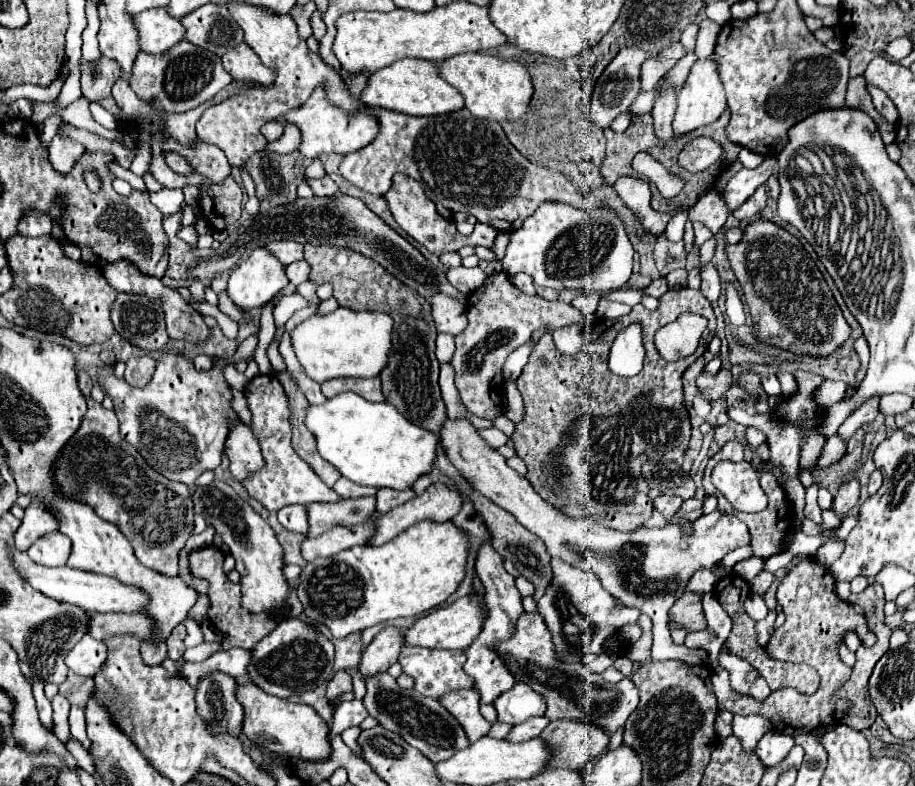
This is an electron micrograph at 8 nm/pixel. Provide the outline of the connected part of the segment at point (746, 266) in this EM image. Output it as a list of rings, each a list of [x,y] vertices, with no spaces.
[[[755,219],[745,227],[741,243],[727,245],[727,257],[751,309],[755,335],[763,343],[793,353],[827,357],[849,339],[851,327],[829,291],[823,273],[789,231],[771,221]]]

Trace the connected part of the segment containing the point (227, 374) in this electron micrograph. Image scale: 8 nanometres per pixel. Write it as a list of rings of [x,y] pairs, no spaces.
[[[225,365],[225,369],[223,369],[223,377],[225,377],[225,381],[233,387],[233,389],[239,389],[239,391],[243,391],[245,387],[245,383],[247,383],[247,377],[243,375],[243,373],[239,373],[233,365]]]

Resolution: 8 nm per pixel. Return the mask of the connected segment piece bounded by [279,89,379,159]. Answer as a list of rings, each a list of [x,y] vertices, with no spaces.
[[[317,89],[309,101],[289,113],[285,113],[281,119],[281,123],[285,125],[295,125],[301,133],[301,145],[299,145],[299,153],[307,159],[315,159],[321,153],[339,153],[339,155],[347,155],[353,151],[359,151],[361,147],[369,145],[375,137],[377,137],[377,119],[373,119],[373,115],[367,113],[343,113],[341,109],[337,109],[335,105],[331,105],[325,97],[325,93],[321,89]]]

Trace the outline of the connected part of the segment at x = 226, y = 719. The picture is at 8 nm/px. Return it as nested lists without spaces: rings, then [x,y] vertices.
[[[215,673],[201,681],[195,701],[197,713],[203,717],[207,729],[213,735],[229,733],[239,737],[243,723],[243,707],[235,697],[235,679],[223,673]]]

